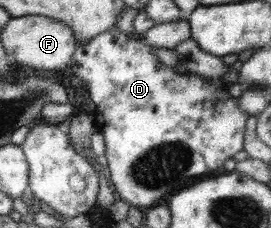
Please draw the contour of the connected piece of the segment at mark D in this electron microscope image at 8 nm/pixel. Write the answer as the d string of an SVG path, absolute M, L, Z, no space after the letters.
M117 27L109 29L107 33L97 35L93 37L91 41L78 45L74 51L72 62L70 63L71 71L77 75L79 80L83 81L83 87L87 89L89 94L89 100L95 104L94 119L101 134L105 138L105 157L107 158L107 165L109 168L109 179L115 187L116 194L119 195L121 201L129 203L131 206L135 206L141 211L149 208L153 208L157 205L157 201L165 195L176 195L177 191L189 187L195 183L195 179L204 179L210 177L224 166L225 161L233 158L239 153L243 153L244 146L244 134L246 131L246 122L250 116L247 112L239 108L237 99L233 98L224 89L218 89L212 83L211 78L203 78L196 74L188 73L176 73L173 68L162 65L155 57L156 48L143 42L141 36L131 37L127 33L119 30Z

